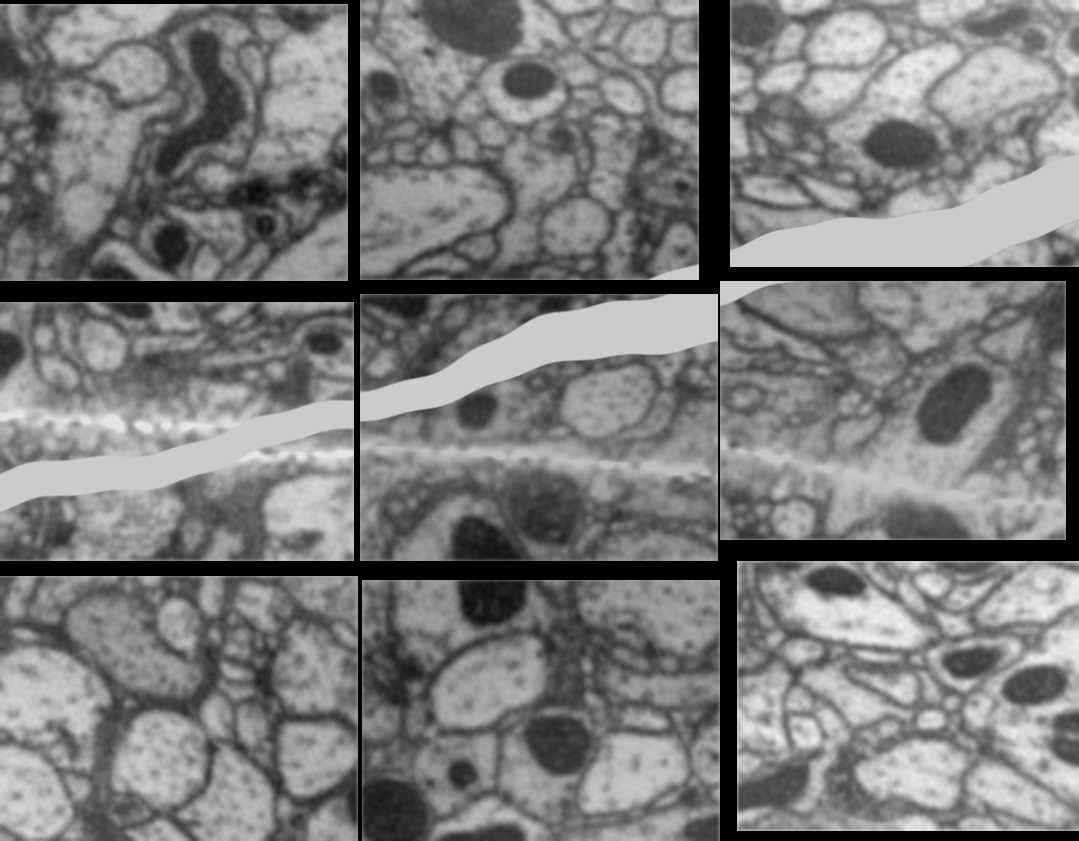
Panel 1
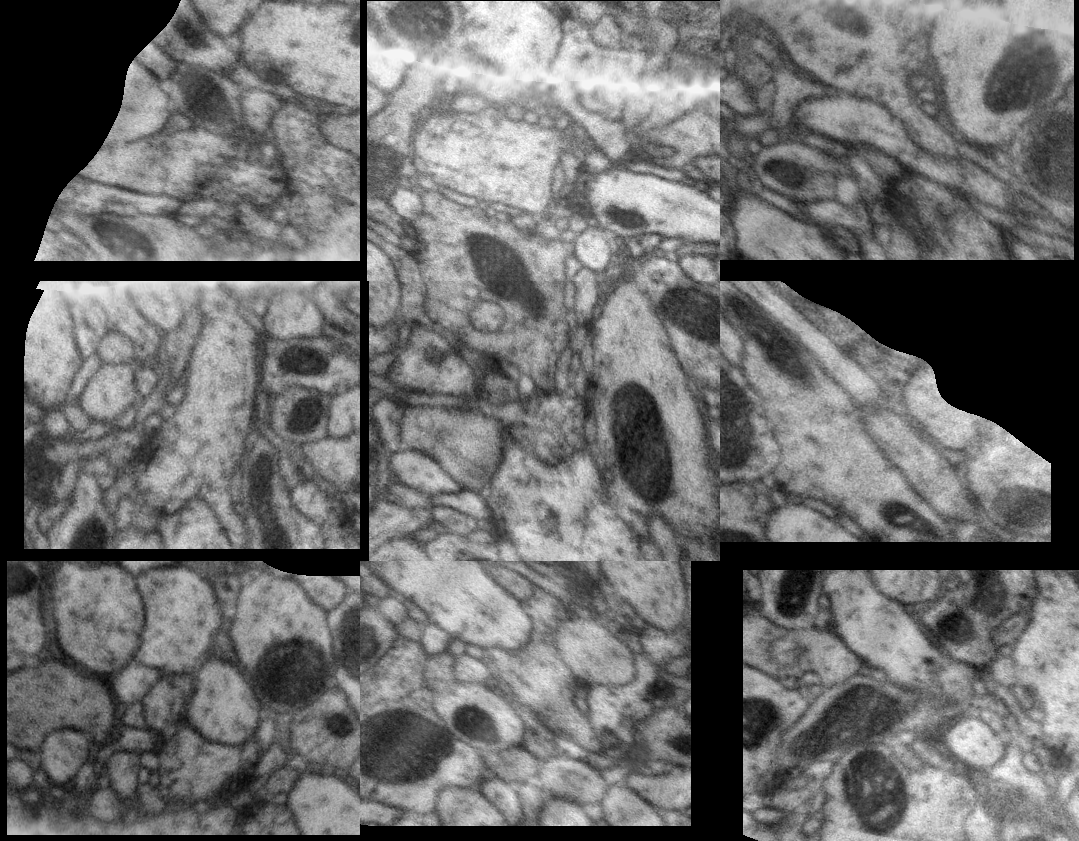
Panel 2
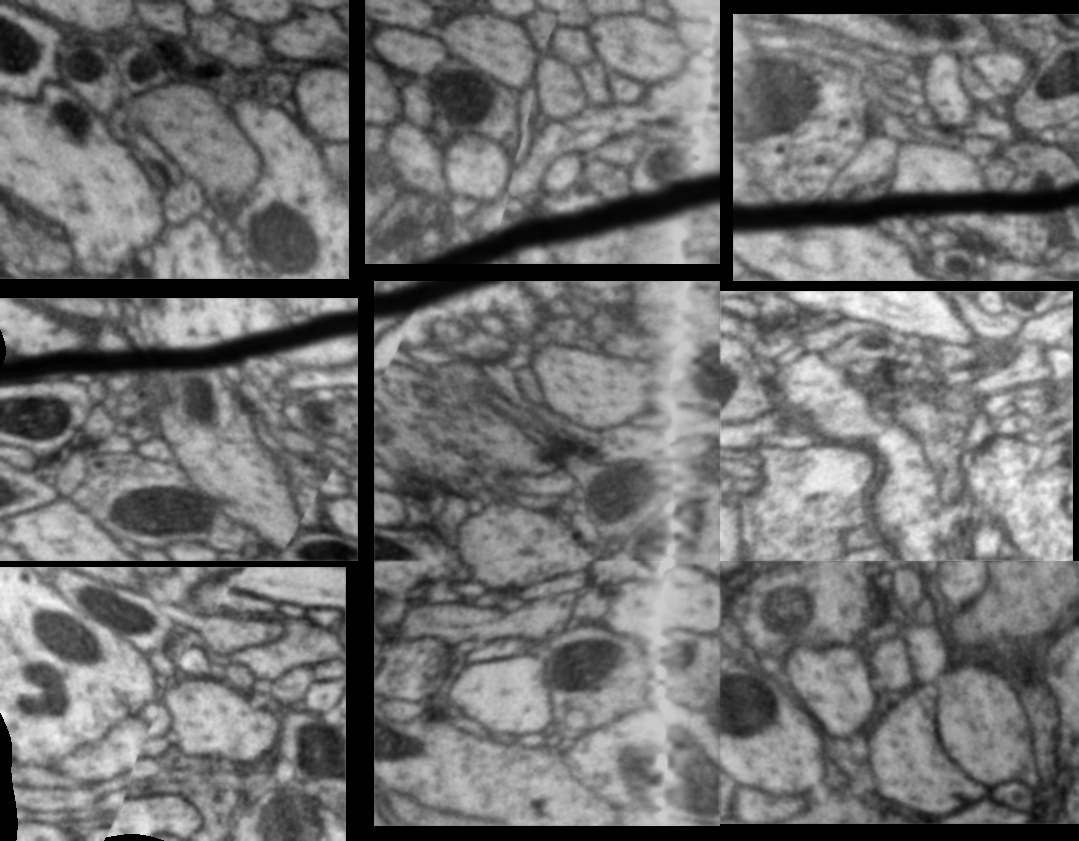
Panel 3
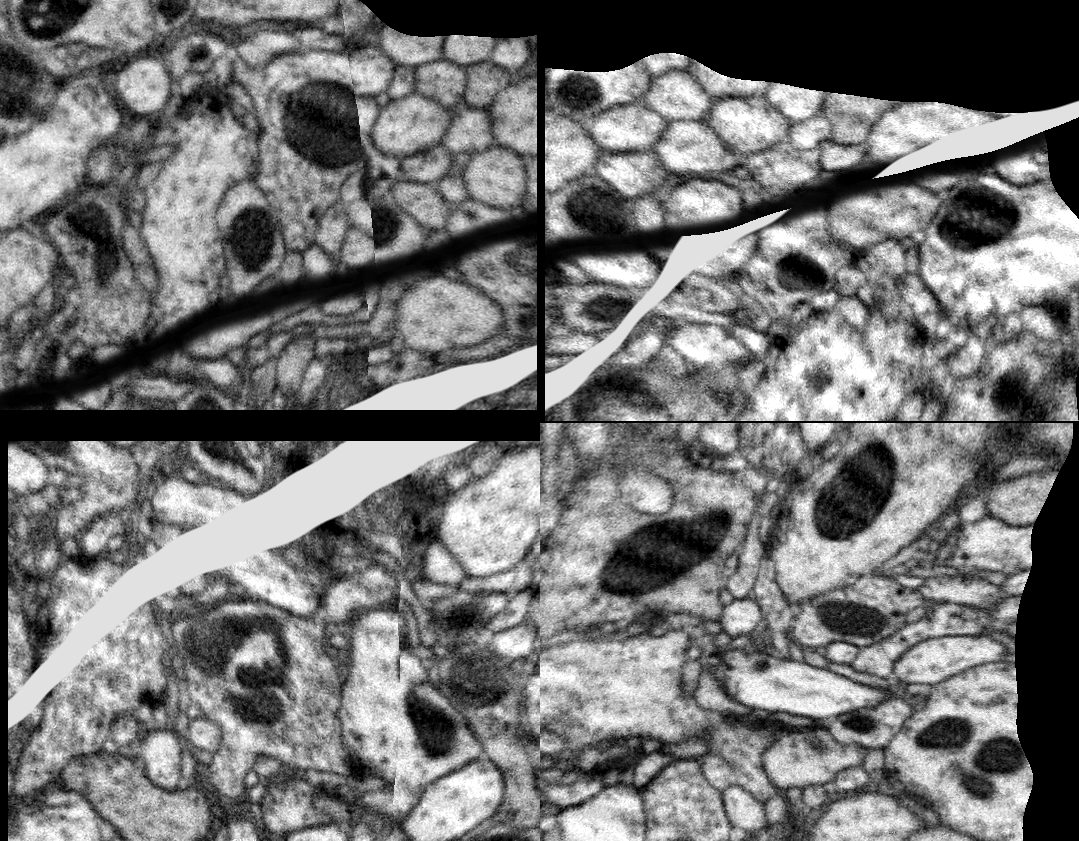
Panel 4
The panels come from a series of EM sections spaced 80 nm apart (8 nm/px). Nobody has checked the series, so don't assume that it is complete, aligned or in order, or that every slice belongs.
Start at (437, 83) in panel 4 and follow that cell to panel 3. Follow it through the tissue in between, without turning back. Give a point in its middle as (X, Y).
(608, 0)

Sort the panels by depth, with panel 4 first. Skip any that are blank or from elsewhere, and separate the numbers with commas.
4, 2, 1, 3

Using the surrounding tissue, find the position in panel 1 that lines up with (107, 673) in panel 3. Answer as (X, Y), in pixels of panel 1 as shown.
(1001, 714)

